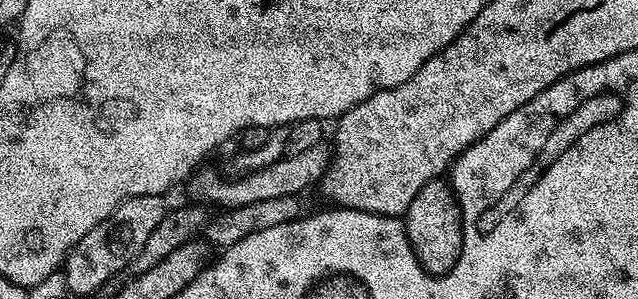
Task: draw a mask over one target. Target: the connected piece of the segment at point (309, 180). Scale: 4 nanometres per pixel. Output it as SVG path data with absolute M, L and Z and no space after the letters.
M327 142L313 145L303 153L294 153L283 159L274 161L257 171L237 174L236 179L227 179L216 171L200 169L187 180L188 195L193 204L211 205L216 209L227 209L238 205L251 205L254 201L270 201L270 197L286 197L287 195L305 194L307 187L315 188L326 169L332 164L334 151Z

